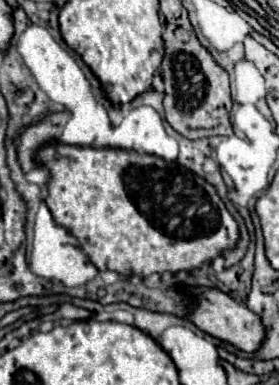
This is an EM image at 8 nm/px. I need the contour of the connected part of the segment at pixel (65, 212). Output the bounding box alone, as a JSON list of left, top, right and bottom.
[36,143,238,277]

